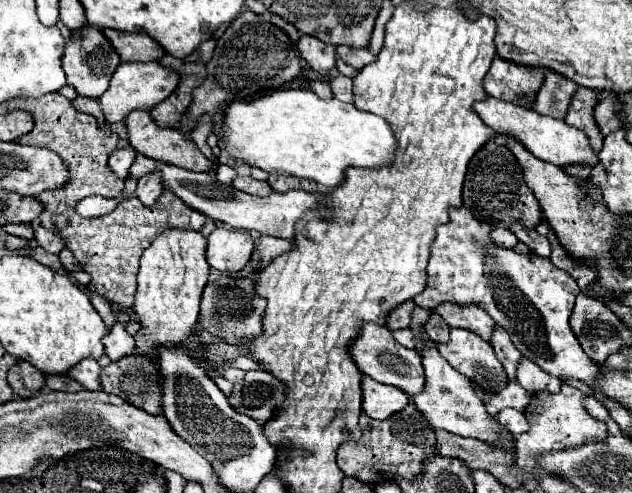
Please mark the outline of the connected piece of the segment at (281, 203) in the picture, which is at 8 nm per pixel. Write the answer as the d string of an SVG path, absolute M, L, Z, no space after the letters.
M137 153L135 163L129 169L127 177L141 179L147 173L161 171L163 189L169 189L179 197L185 205L191 205L191 209L197 209L205 217L213 221L221 221L225 225L231 225L235 229L245 231L259 231L263 235L273 235L281 239L293 239L295 235L295 221L303 217L305 211L315 209L317 203L323 199L321 193L307 193L307 191L289 191L289 193L271 193L269 197L257 197L243 191L237 191L231 185L223 185L217 181L213 173L195 173L189 169L181 169L167 163L157 163L155 159L149 159L141 153Z

